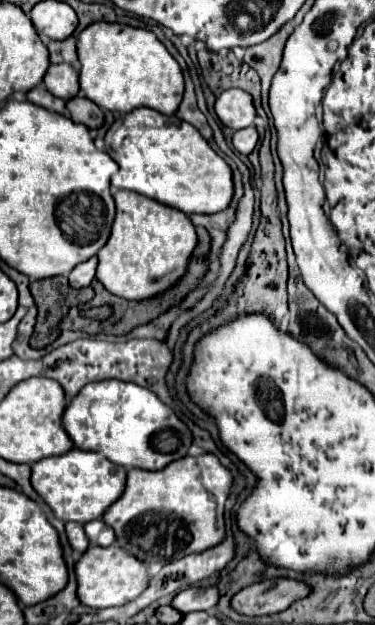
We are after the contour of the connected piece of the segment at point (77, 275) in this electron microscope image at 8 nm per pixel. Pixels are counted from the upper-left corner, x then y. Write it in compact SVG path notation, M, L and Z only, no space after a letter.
M92 256L86 262L80 262L72 272L70 272L70 286L72 288L84 288L90 286L90 282L94 280L96 274L96 256Z

